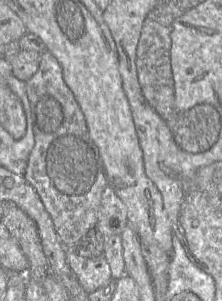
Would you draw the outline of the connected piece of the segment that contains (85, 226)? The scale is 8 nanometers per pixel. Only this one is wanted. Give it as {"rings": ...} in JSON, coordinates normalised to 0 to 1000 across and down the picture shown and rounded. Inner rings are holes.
{"rings":[[[207,166],[171,236],[117,272],[158,478],[108,575],[225,714],[248,771],[297,827],[432,751],[455,651],[482,615],[464,538],[414,468],[383,389],[284,262],[257,196]]]}

